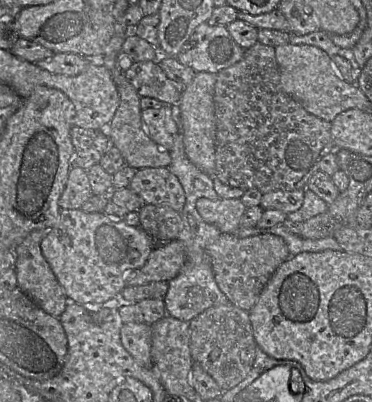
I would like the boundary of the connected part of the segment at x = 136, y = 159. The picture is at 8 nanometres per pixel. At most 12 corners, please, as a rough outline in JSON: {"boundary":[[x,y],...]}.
{"boundary":[[123,51],[112,71],[119,106],[106,128],[125,165],[168,167],[171,156],[149,138],[140,96],[125,77]]}

